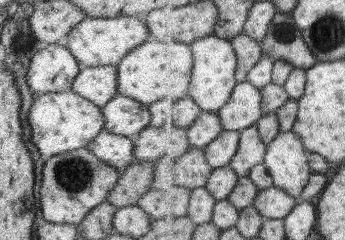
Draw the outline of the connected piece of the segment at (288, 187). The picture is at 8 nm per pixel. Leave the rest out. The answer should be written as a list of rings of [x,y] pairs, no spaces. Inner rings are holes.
[[[295,130],[283,131],[269,144],[265,162],[269,165],[272,175],[275,177],[276,186],[286,190],[286,192],[298,199],[306,192],[312,176],[316,173],[310,163],[309,149],[306,147],[301,135],[296,133]]]

